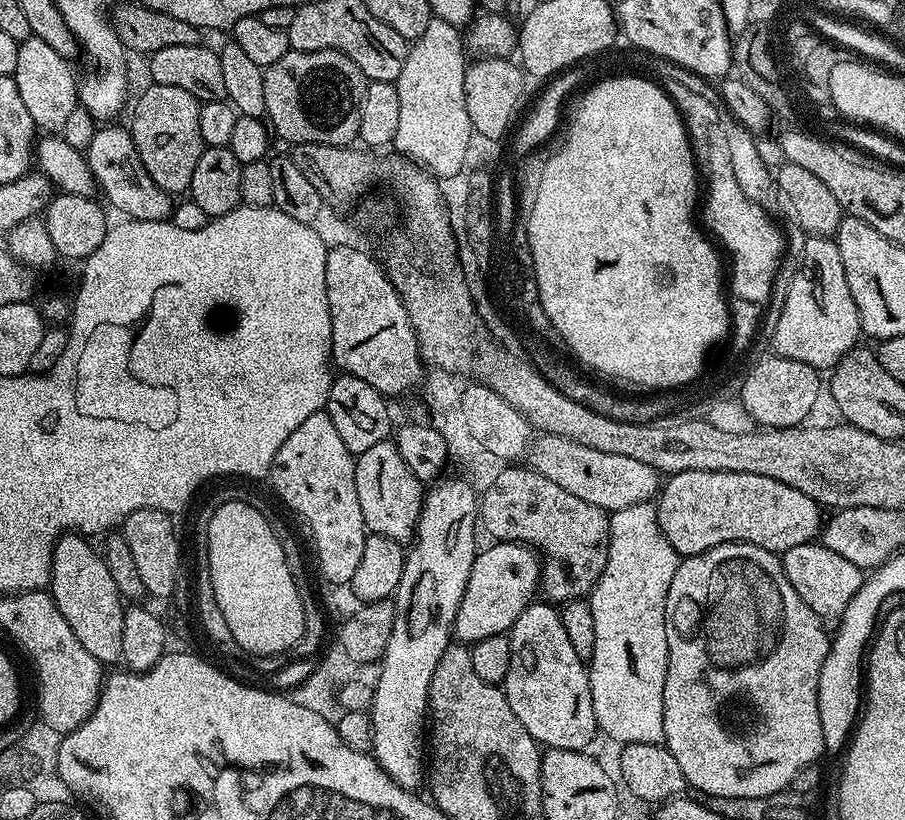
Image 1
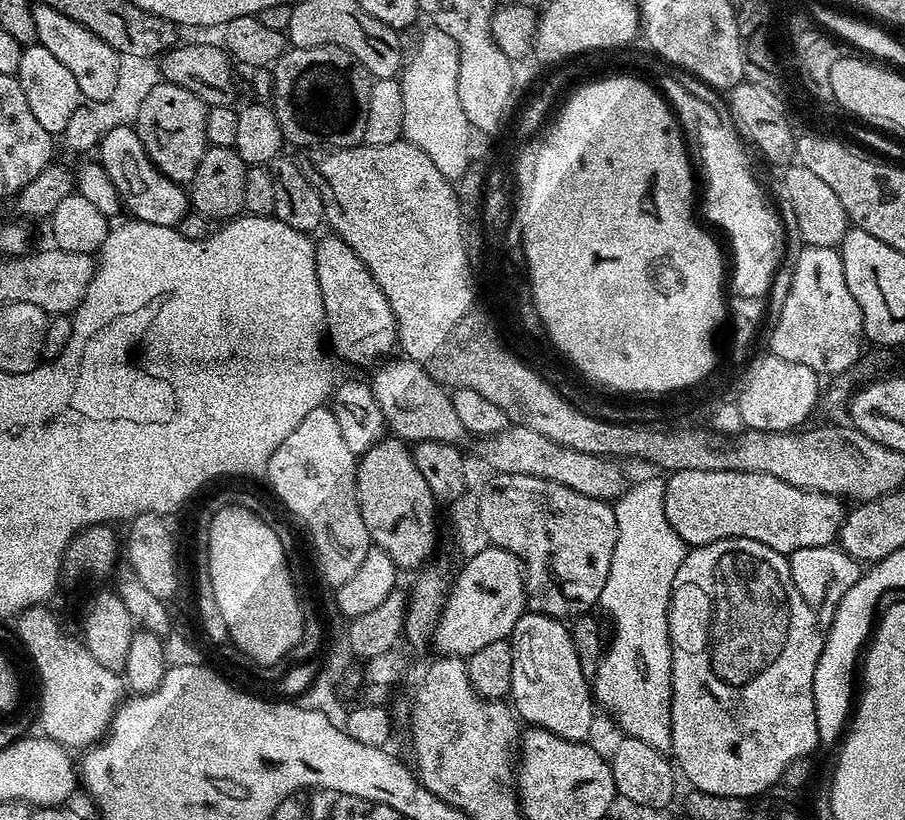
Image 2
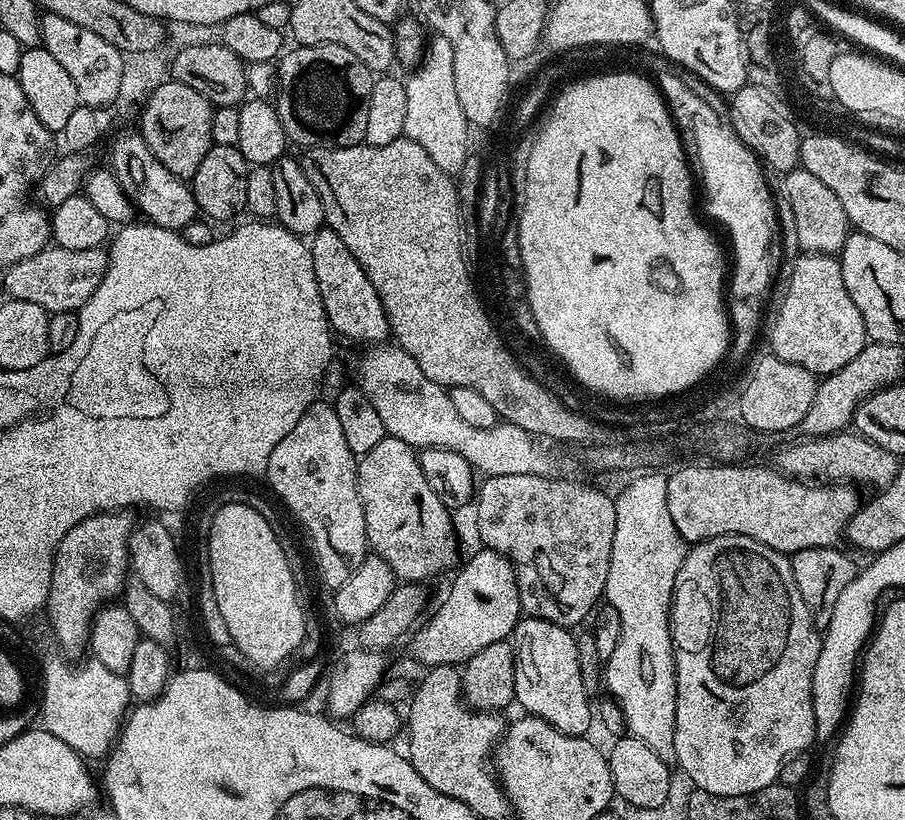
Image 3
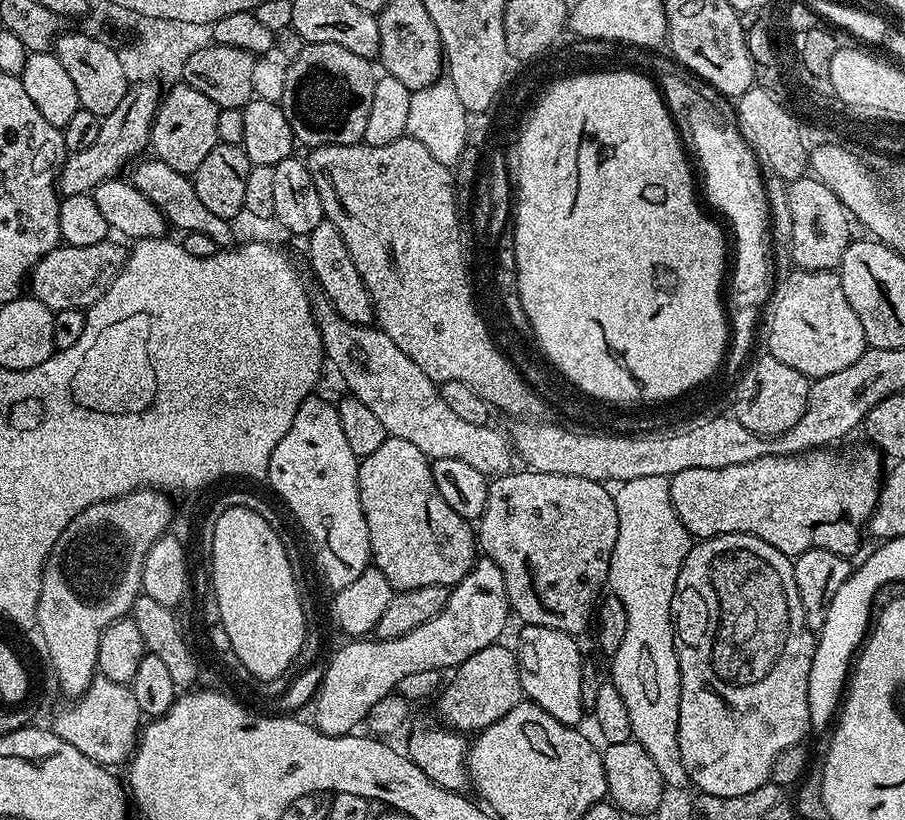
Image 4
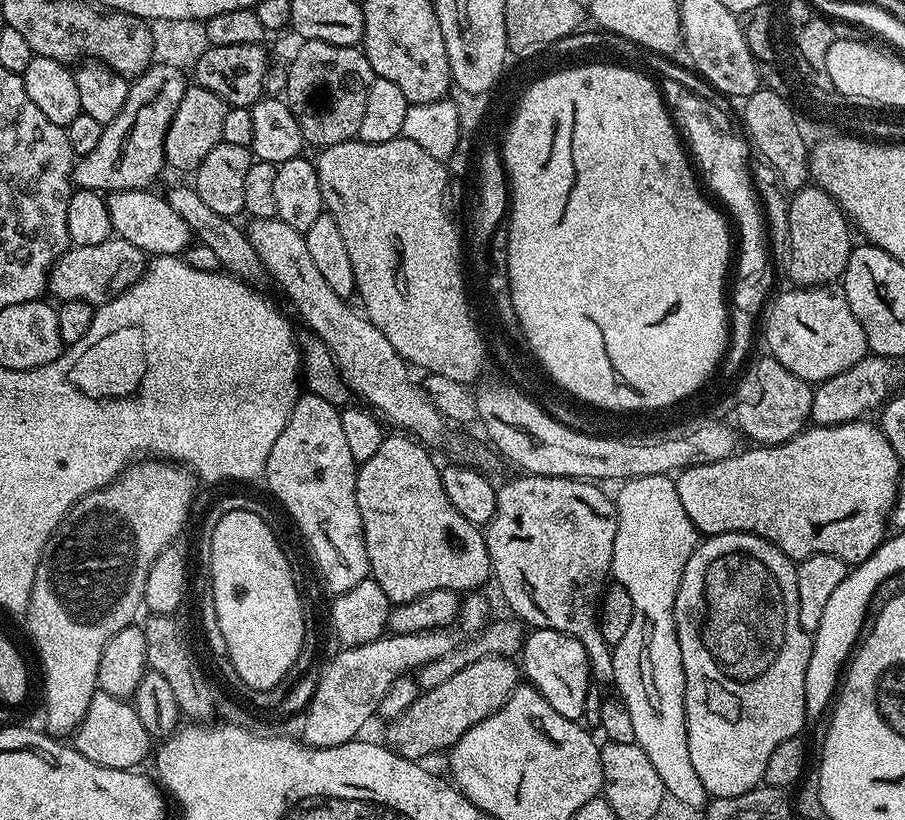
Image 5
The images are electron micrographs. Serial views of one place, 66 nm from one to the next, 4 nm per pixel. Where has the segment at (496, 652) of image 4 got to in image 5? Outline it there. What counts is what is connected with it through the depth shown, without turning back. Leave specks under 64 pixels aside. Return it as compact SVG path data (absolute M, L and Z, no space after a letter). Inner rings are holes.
M506 656L479 658L465 669L458 670L440 686L421 691L409 708L402 710L402 714L398 714L393 720L387 721L388 729L385 730L383 739L387 747L407 760L427 761L427 756L432 756L443 748L444 751L451 749L458 738L462 738L462 734L470 730L470 726L495 714L510 698L521 680L515 659Z

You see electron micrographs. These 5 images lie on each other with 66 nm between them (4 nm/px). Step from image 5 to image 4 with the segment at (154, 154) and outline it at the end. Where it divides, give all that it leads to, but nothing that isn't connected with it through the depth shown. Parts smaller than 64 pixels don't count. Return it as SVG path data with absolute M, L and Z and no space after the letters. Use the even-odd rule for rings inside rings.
M155 79L133 83L126 98L118 102L118 107L110 110L110 114L101 119L98 139L94 141L94 146L86 146L86 150L73 152L65 159L64 165L60 168L58 181L61 197L74 194L89 195L102 182L117 179L123 173L120 171L124 167L127 169L143 153L140 152L143 148L149 147L152 123L162 95L162 88L159 88L158 84Z

